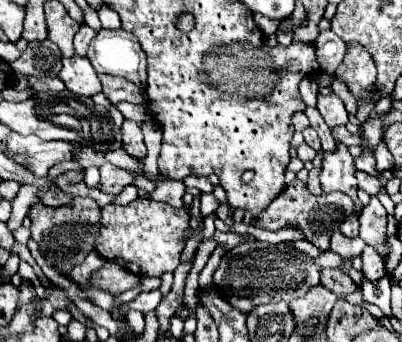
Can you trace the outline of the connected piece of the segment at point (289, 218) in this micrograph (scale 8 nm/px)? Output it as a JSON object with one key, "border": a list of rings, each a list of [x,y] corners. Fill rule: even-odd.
{"border":[[[294,179],[266,209],[266,213],[260,213],[258,217],[252,219],[252,225],[258,225],[268,231],[278,231],[284,227],[294,227],[300,229],[304,239],[314,243],[320,251],[330,249],[330,237],[334,231],[338,231],[338,225],[354,211],[354,203],[348,195],[344,193],[322,193],[322,195],[312,195],[306,187],[306,183]]]}

